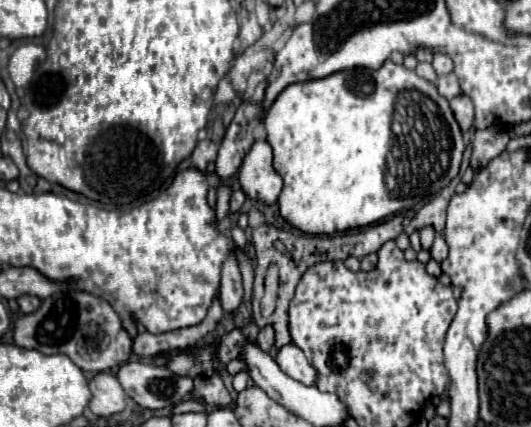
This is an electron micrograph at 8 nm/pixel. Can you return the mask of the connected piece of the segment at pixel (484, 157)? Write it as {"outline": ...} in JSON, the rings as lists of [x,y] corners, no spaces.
{"outline":[[[500,128],[476,130],[471,141],[471,168],[474,171],[484,168],[492,158],[500,156],[506,150],[508,142],[510,142],[510,136],[506,130],[500,130]]]}

